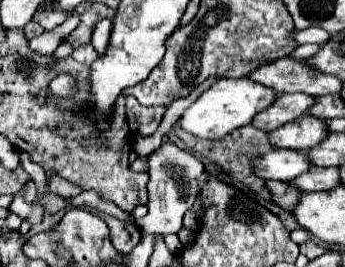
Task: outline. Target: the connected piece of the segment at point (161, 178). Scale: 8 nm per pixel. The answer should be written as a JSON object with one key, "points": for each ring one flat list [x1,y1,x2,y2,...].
{"points":[[164,141,154,153,148,155,148,215,138,221,142,233,178,233,182,229,184,213,194,205,200,195,200,177,206,173,204,163,192,153,176,147,170,141]]}

